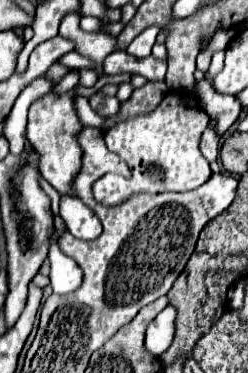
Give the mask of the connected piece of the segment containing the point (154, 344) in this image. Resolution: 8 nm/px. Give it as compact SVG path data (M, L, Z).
M167 306L146 330L145 348L153 354L159 356L161 352L167 350L167 346L171 344L171 340L175 334L175 308Z

